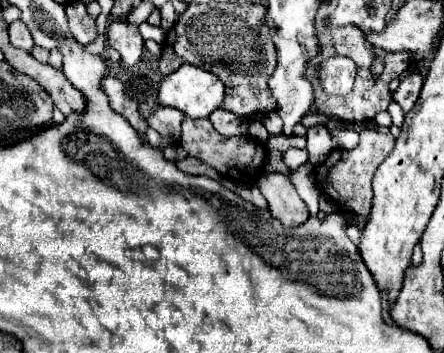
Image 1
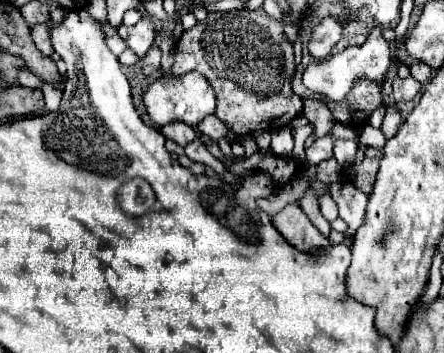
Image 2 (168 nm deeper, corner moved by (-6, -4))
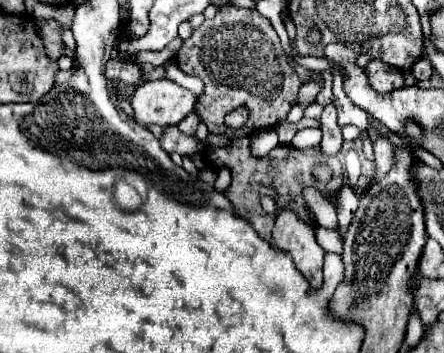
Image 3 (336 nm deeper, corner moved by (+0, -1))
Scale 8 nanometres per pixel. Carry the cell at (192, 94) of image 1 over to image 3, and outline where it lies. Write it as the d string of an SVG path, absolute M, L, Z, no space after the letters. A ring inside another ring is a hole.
M170 79L142 83L130 101L134 121L140 125L178 125L188 113L194 111L196 95Z

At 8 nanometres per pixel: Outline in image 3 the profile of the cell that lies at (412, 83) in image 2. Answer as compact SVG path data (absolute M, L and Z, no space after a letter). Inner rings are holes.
M368 61L368 65L364 67L364 71L370 77L370 87L376 89L378 93L388 93L394 89L400 89L404 83L404 77L398 69L392 69L380 61Z

